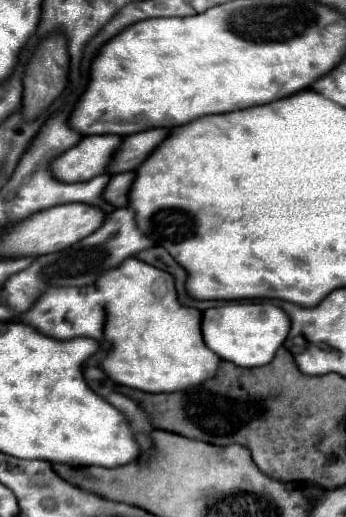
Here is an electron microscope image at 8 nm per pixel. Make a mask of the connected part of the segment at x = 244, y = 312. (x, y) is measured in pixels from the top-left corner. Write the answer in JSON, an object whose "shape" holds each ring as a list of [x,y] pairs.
{"shape":[[[226,304],[218,308],[208,308],[202,318],[204,342],[214,350],[222,360],[234,362],[236,366],[254,368],[268,364],[276,350],[282,346],[290,332],[290,318],[286,312],[274,304]]]}

